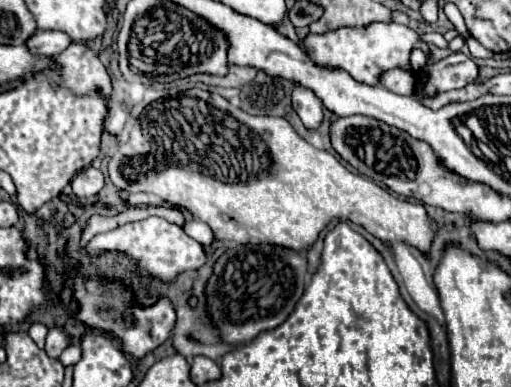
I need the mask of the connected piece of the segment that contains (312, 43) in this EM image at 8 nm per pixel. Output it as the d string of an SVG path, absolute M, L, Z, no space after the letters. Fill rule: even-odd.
M379 21L369 23L365 27L339 27L335 31L327 31L321 35L307 33L307 37L303 39L303 45L307 55L315 63L341 67L349 71L353 79L367 85L379 85L379 73L385 69L393 69L393 67L411 69L409 65L411 49L425 47L425 43L419 41L419 35L413 29L401 27L397 23L379 23Z

